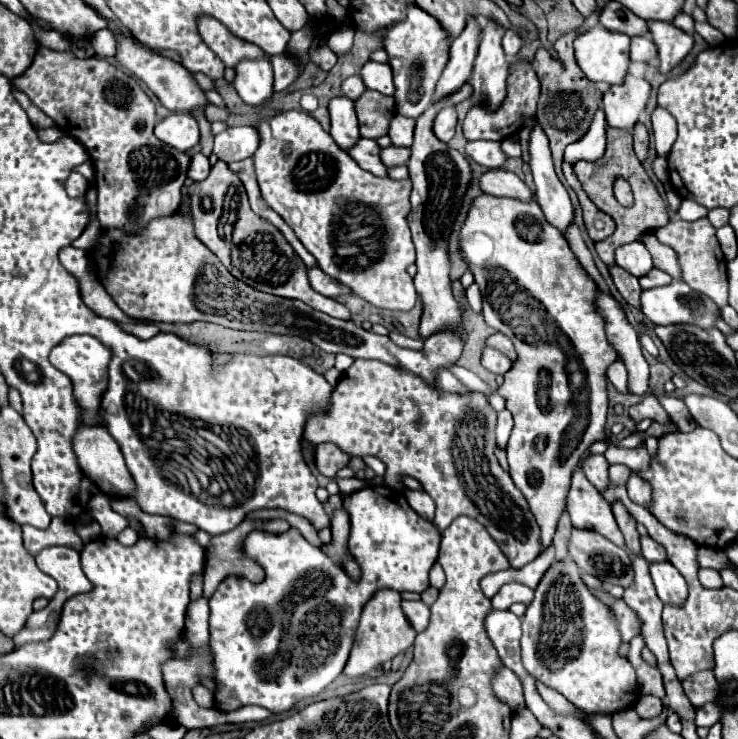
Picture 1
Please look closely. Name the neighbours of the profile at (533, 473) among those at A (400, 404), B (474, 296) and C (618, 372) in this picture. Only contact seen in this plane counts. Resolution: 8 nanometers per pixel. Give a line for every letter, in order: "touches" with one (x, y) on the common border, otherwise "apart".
A: touches (529, 508)
B: touches (481, 295)
C: touches (607, 369)

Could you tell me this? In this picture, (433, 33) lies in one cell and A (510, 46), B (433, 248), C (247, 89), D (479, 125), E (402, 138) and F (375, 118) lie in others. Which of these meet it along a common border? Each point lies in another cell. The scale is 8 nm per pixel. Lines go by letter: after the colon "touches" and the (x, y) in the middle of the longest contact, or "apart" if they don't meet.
A: apart
B: touches (425, 110)
C: apart
D: apart
E: touches (406, 116)
F: touches (395, 104)

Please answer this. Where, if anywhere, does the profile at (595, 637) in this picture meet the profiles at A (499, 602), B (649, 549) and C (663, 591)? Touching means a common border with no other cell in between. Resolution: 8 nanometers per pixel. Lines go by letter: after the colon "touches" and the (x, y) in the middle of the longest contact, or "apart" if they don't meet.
A: touches (532, 599)
B: apart
C: apart

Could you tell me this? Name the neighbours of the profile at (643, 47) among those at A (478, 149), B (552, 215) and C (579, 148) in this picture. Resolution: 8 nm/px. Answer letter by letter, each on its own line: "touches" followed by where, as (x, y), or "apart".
A: apart
B: apart
C: apart

